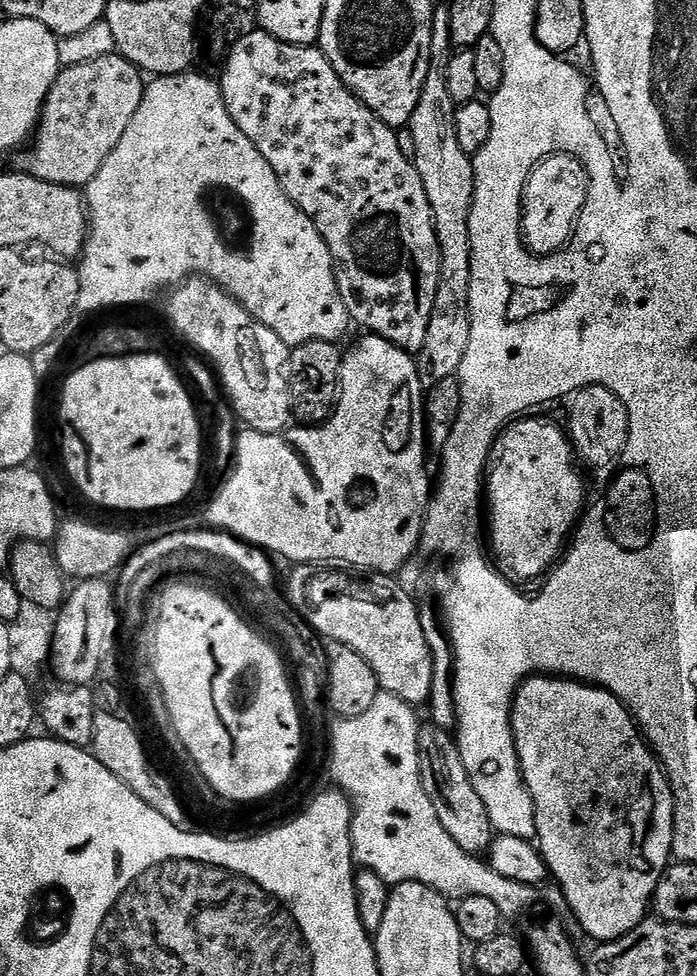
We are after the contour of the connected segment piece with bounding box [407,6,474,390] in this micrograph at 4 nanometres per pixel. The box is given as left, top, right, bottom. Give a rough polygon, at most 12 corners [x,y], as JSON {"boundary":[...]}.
{"boundary":[[450,10],[407,131],[440,247],[416,369],[425,390],[470,346],[472,157],[446,86]]}

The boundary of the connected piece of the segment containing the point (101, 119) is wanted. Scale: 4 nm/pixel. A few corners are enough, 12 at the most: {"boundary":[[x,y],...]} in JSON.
{"boundary":[[119,54],[61,67],[15,167],[87,189],[142,106]]}

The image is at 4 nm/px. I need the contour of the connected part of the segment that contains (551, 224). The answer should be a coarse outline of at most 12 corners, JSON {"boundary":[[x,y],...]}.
{"boundary":[[550,156],[524,184],[520,231],[534,256],[568,247],[590,181]]}

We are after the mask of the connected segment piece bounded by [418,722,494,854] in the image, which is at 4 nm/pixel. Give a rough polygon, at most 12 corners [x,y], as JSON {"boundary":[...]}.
{"boundary":[[421,723],[422,790],[462,850],[487,853],[482,806],[455,735]]}

